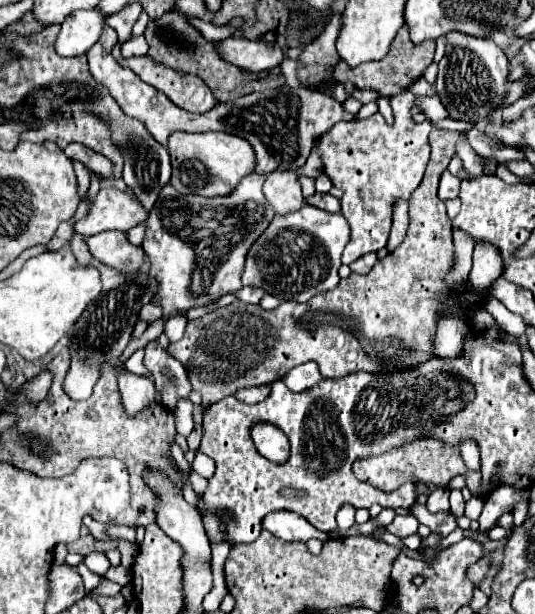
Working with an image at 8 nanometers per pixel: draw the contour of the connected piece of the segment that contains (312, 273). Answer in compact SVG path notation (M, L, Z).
M304 205L286 217L274 217L246 255L242 285L262 287L274 297L306 303L314 295L330 291L338 285L338 269L342 265L340 257L348 241L350 225L340 213L332 215Z

